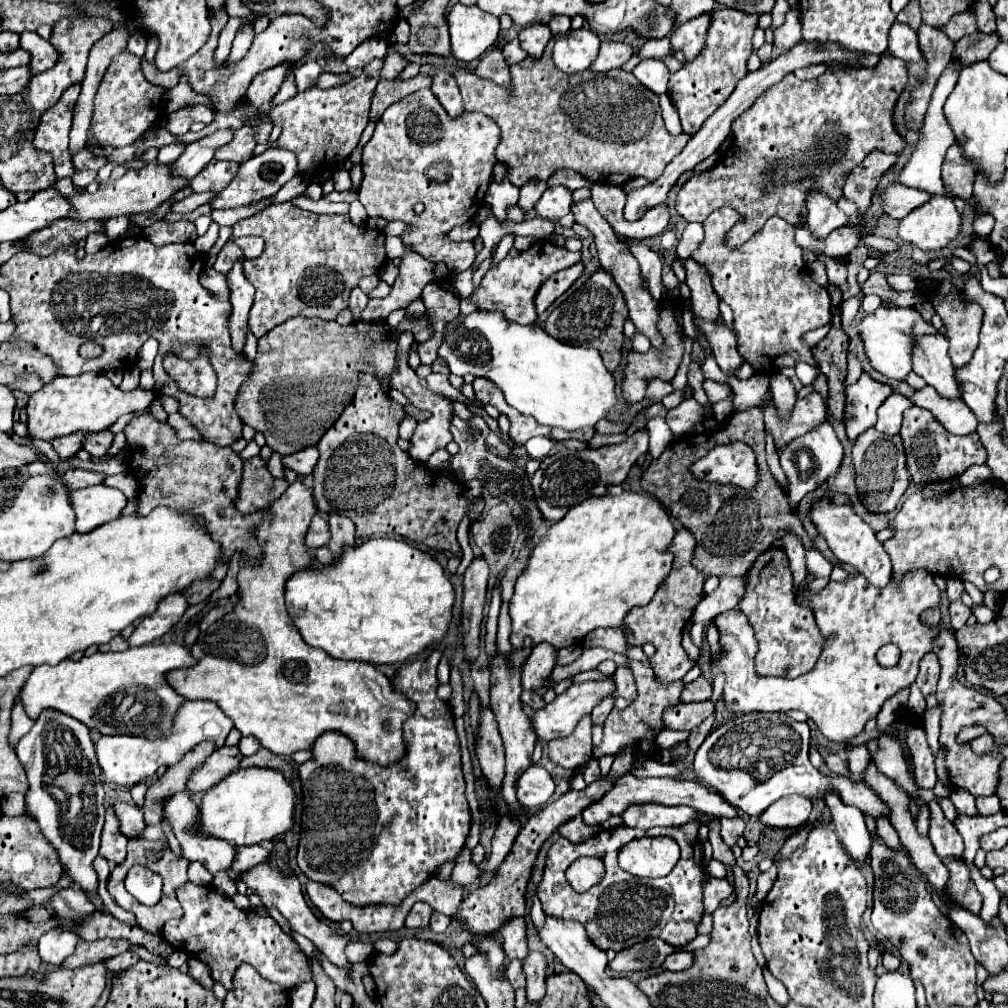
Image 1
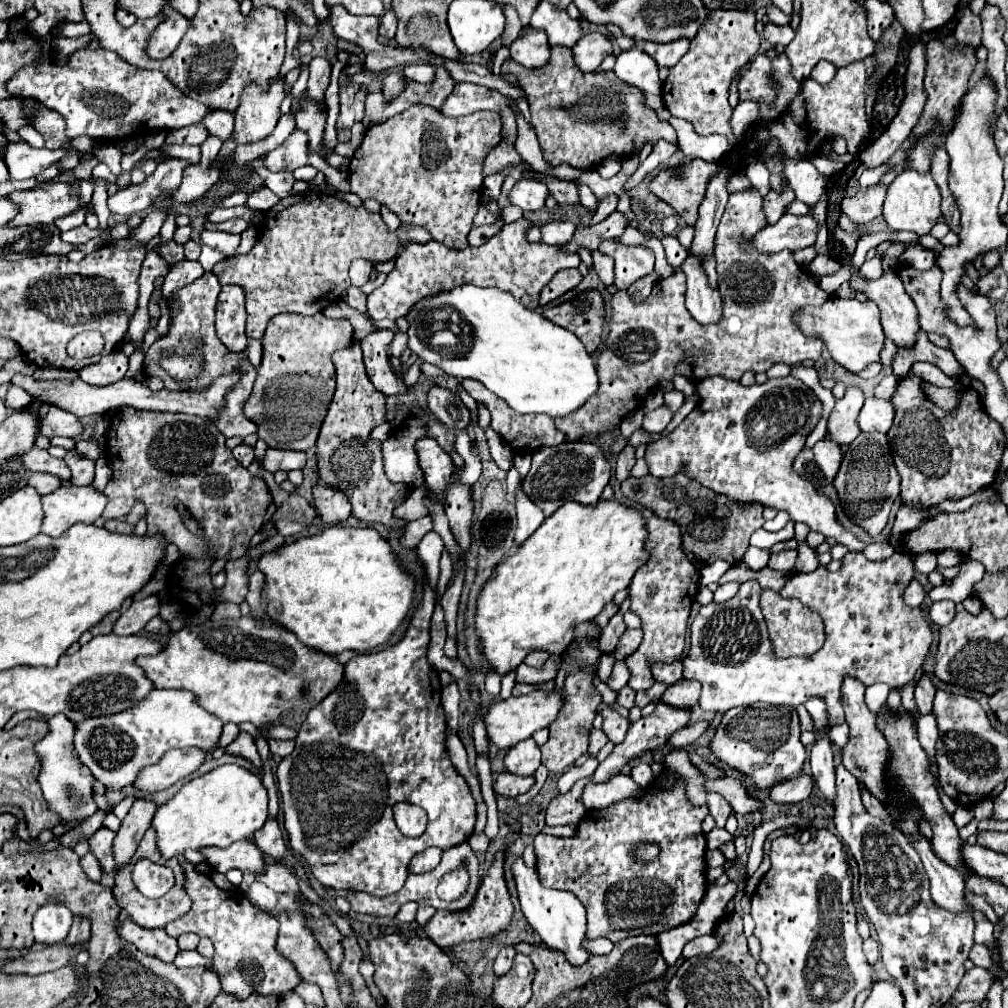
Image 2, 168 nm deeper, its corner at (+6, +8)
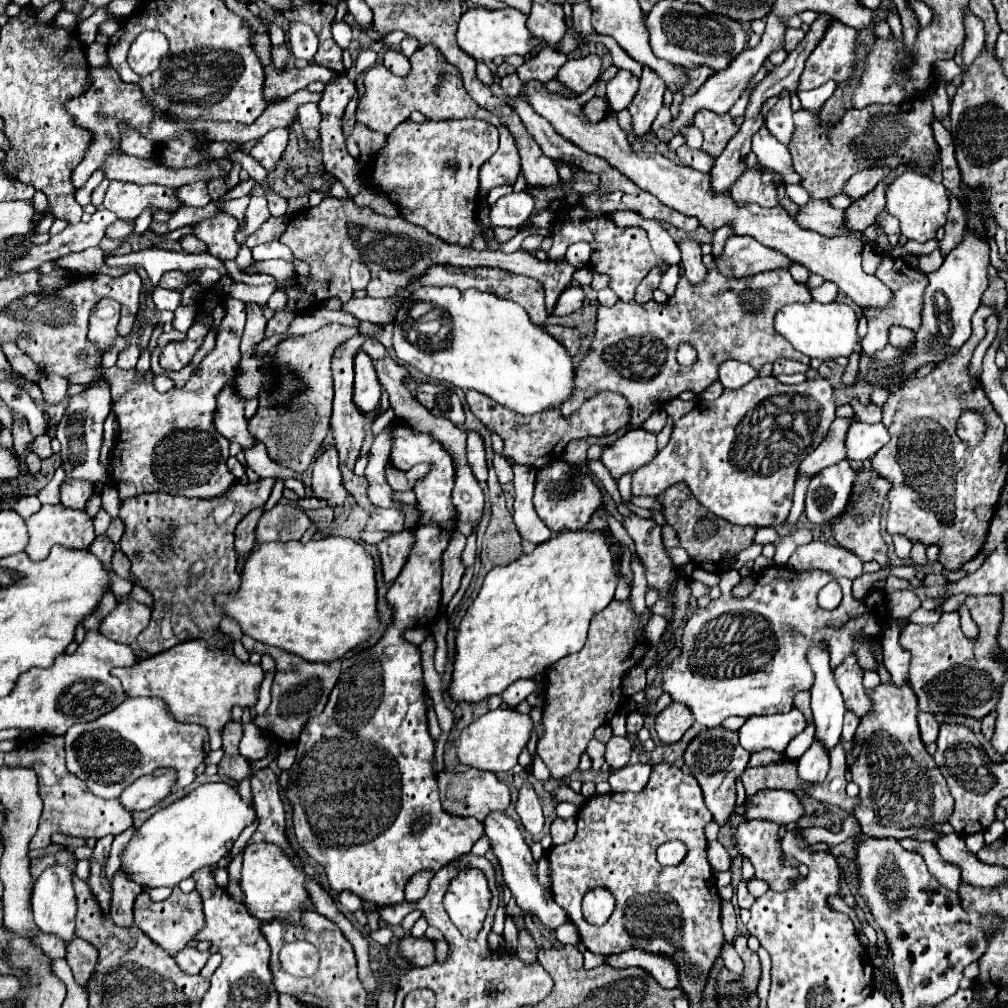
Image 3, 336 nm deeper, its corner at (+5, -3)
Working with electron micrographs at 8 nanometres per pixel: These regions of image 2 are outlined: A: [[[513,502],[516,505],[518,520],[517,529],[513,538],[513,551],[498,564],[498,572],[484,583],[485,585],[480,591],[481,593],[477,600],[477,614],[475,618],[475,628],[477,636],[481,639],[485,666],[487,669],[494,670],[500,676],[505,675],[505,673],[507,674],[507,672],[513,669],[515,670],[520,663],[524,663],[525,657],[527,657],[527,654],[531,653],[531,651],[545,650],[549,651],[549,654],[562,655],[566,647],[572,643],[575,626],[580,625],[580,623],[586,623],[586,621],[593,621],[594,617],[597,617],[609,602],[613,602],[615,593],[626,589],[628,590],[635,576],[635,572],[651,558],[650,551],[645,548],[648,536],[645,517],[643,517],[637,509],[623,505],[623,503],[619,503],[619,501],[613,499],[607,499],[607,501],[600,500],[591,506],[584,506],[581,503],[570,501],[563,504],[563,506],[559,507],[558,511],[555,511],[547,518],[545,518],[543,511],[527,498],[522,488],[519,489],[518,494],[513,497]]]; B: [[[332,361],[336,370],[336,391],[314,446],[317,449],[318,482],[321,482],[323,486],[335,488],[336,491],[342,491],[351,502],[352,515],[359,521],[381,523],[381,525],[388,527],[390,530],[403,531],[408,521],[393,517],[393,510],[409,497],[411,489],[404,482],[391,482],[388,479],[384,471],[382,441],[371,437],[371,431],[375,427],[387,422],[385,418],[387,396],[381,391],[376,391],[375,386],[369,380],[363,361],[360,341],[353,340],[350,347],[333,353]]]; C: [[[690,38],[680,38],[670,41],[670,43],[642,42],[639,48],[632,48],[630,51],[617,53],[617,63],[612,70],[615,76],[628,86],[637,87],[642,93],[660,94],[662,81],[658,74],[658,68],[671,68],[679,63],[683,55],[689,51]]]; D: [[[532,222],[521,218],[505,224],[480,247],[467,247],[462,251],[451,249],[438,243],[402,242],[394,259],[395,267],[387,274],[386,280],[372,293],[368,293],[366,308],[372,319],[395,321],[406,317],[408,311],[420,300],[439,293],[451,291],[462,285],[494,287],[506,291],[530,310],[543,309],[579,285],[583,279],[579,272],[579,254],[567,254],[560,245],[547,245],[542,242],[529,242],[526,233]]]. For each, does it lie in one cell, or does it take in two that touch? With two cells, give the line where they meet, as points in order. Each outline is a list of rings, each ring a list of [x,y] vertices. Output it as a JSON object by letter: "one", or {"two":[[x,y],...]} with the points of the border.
{"A":{"two":[[546,518],[525,540],[513,549]]},"B":"one","C":{"two":[[639,48],[644,50],[658,67]]},"D":{"two":[[576,268],[561,268],[542,287],[538,295],[538,304],[540,306]]}}

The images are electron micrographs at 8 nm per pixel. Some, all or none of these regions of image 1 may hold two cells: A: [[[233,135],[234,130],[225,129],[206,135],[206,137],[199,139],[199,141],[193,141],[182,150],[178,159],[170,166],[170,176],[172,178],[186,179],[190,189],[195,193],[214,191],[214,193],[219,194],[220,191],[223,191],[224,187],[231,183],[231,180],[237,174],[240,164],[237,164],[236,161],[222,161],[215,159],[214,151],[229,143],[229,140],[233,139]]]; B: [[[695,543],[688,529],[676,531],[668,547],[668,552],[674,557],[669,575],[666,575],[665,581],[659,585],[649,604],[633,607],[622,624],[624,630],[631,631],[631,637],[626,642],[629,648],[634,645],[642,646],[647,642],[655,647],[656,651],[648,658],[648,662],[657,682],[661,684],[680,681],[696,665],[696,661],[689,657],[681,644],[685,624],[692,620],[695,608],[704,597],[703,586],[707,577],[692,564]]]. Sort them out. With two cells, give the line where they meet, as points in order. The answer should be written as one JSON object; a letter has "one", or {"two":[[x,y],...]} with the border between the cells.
{"A":{"two":[[214,158],[201,170],[189,183]]},"B":"one"}

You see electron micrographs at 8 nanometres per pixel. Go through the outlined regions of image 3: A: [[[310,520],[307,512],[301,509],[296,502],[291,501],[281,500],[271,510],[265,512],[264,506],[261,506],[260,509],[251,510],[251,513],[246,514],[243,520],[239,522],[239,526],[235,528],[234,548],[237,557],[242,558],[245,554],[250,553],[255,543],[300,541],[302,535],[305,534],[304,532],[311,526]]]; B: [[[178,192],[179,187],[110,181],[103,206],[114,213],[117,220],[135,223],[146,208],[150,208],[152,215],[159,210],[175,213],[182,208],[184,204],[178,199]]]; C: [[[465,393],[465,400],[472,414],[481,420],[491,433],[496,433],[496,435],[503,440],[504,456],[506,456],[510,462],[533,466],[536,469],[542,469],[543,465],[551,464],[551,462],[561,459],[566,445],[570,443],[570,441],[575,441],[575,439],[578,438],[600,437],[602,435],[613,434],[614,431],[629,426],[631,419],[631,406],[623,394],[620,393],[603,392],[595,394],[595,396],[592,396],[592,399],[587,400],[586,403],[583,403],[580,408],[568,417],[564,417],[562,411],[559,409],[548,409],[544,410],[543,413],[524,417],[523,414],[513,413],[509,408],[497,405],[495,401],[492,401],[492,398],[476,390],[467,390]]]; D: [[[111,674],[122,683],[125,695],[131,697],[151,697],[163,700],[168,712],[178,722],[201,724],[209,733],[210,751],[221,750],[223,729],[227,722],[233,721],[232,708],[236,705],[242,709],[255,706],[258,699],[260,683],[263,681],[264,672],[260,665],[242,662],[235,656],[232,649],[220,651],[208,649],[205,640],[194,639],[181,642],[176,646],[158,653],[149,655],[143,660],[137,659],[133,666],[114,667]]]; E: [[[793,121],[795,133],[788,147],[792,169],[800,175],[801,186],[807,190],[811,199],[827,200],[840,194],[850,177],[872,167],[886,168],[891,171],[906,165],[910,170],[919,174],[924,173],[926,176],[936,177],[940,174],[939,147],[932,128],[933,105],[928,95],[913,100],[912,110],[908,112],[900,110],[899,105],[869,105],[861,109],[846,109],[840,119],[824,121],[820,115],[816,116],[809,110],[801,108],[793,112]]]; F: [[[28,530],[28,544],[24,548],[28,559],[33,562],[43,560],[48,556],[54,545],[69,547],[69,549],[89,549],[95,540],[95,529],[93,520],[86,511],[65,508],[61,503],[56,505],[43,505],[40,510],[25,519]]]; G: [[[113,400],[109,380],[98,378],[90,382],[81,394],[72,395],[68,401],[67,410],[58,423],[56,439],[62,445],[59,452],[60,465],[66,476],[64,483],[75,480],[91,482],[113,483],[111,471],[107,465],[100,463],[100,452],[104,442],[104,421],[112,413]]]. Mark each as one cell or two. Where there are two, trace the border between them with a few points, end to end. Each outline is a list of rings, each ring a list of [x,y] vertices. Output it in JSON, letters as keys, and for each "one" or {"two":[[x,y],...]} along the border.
{"A":{"two":[[264,512],[257,520],[253,530],[257,542]]},"B":"one","C":"one","D":"one","E":"one","F":"one","G":"one"}

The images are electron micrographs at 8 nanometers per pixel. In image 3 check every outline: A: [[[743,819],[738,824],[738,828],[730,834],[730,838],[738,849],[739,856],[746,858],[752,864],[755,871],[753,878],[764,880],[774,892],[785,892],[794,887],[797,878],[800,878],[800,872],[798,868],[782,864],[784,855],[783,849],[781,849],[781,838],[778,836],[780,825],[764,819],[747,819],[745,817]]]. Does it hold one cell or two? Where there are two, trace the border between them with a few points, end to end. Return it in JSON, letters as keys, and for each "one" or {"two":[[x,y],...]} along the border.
{"A":"one"}

